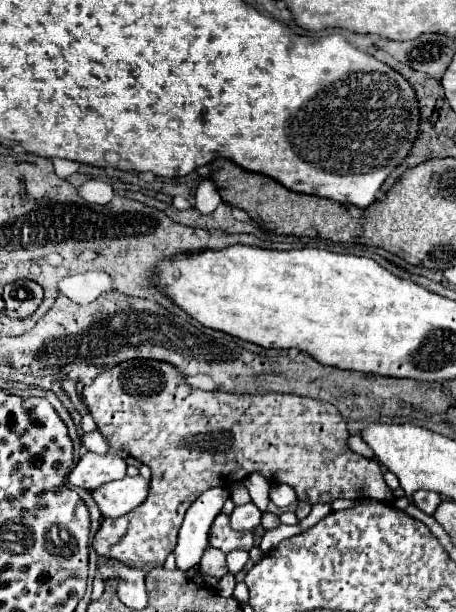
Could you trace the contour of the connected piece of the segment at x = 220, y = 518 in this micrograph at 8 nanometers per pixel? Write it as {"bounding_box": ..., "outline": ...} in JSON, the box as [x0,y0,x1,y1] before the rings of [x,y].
{"bounding_box":[209,513,253,553],"outline":[[[221,513],[213,521],[213,527],[209,531],[211,547],[217,547],[217,549],[221,549],[225,553],[229,553],[233,549],[249,551],[253,547],[253,533],[251,531],[235,531],[231,527],[229,519],[231,519],[231,515]]]}

